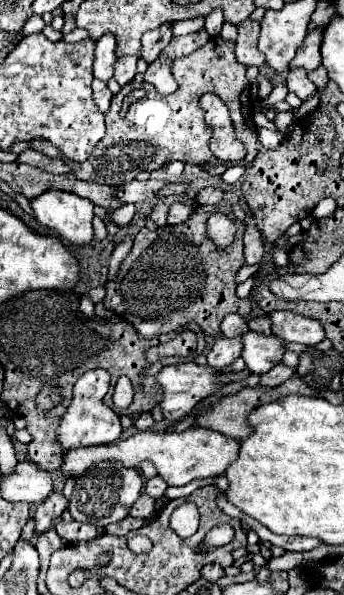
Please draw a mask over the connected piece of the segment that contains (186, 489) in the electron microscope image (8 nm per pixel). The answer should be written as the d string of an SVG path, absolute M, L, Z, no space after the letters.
M216 477L213 478L206 478L202 480L194 480L185 486L181 487L168 487L165 495L172 499L177 499L177 498L185 498L189 496L189 494L192 494L194 490L198 489L199 487L204 487L208 485L213 485Z

